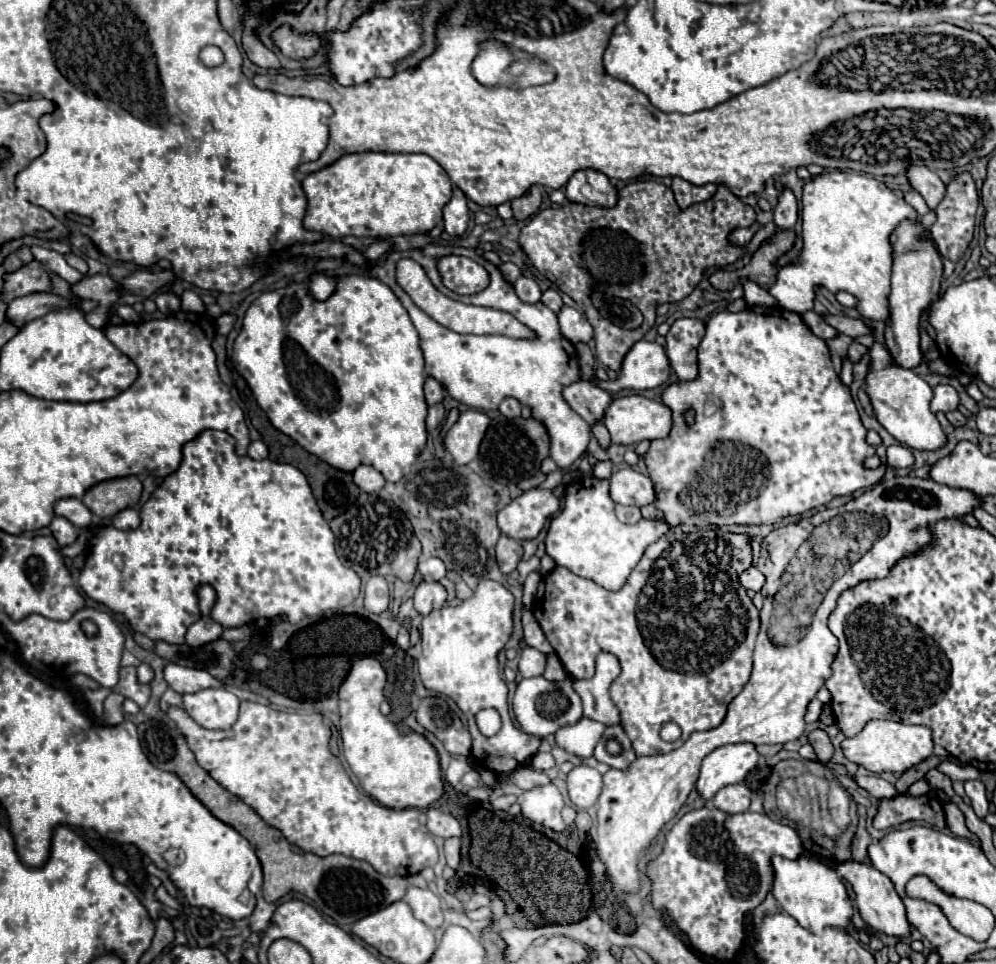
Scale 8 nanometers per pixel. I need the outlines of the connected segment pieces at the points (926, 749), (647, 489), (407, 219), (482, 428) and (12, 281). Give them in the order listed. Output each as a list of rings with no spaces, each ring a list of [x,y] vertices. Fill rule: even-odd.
[[[875,719],[875,721],[869,721],[859,735],[845,739],[841,743],[841,749],[843,749],[843,755],[849,761],[865,767],[869,773],[875,773],[875,775],[881,775],[881,773],[887,773],[887,771],[889,773],[905,773],[909,767],[931,757],[933,739],[931,739],[929,727],[903,725],[899,721]]]
[[[631,467],[619,469],[611,475],[611,499],[621,505],[649,505],[655,501],[655,483]]]
[[[351,153],[343,155],[333,165],[315,171],[303,179],[303,191],[307,195],[307,213],[303,219],[305,229],[325,233],[333,239],[347,235],[355,237],[397,237],[427,233],[443,219],[443,207],[453,195],[453,185],[443,167],[429,155],[405,155],[405,153]]]
[[[469,409],[459,415],[457,423],[445,435],[445,447],[453,455],[455,463],[467,465],[477,459],[479,445],[489,423],[491,419],[477,409]]]
[[[33,261],[29,265],[25,265],[23,269],[19,269],[17,273],[5,277],[3,301],[11,303],[17,297],[37,293],[37,291],[51,291],[51,281],[49,281],[43,265]]]

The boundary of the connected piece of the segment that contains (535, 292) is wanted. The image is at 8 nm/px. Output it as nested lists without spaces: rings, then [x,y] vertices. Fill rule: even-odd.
[[[519,277],[513,283],[513,287],[515,287],[515,293],[519,295],[519,299],[525,301],[525,303],[537,303],[541,299],[539,285],[533,279],[529,279],[529,277]]]

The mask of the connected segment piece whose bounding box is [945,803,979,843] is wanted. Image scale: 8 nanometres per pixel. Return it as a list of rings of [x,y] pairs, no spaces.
[[[947,803],[947,805],[945,805],[945,817],[947,817],[947,827],[949,827],[957,837],[967,837],[967,839],[979,843],[979,837],[967,829],[963,813],[961,813],[953,803]]]

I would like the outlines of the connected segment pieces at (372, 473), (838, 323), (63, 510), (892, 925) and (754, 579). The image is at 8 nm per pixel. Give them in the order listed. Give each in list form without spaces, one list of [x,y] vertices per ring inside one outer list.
[[[361,465],[361,467],[355,469],[353,481],[355,481],[355,485],[357,485],[361,491],[365,491],[365,493],[369,493],[369,495],[379,493],[379,491],[383,489],[383,485],[385,485],[383,475],[381,475],[379,471],[375,471],[373,467],[367,467],[367,465]]]
[[[825,315],[823,321],[831,327],[835,327],[839,333],[849,335],[849,337],[859,337],[859,335],[871,333],[871,329],[865,327],[865,323],[861,319],[851,319],[845,315]]]
[[[59,499],[55,503],[55,515],[65,517],[67,521],[71,521],[75,527],[87,527],[93,523],[93,513],[79,501],[79,499]]]
[[[845,861],[845,863],[837,863],[837,873],[847,879],[857,895],[857,907],[859,907],[859,913],[863,917],[863,921],[873,927],[875,931],[881,931],[885,935],[891,935],[891,937],[899,937],[899,939],[905,939],[911,935],[911,925],[907,923],[907,915],[905,915],[905,907],[903,907],[903,901],[899,899],[891,879],[883,873],[879,873],[877,869],[873,869],[871,865],[865,865],[865,863],[857,863],[857,861]]]
[[[749,567],[747,571],[743,571],[743,573],[739,575],[739,581],[741,581],[741,585],[743,585],[745,589],[751,589],[751,591],[757,593],[757,591],[763,587],[765,577],[763,577],[763,573],[761,573],[757,567]]]

